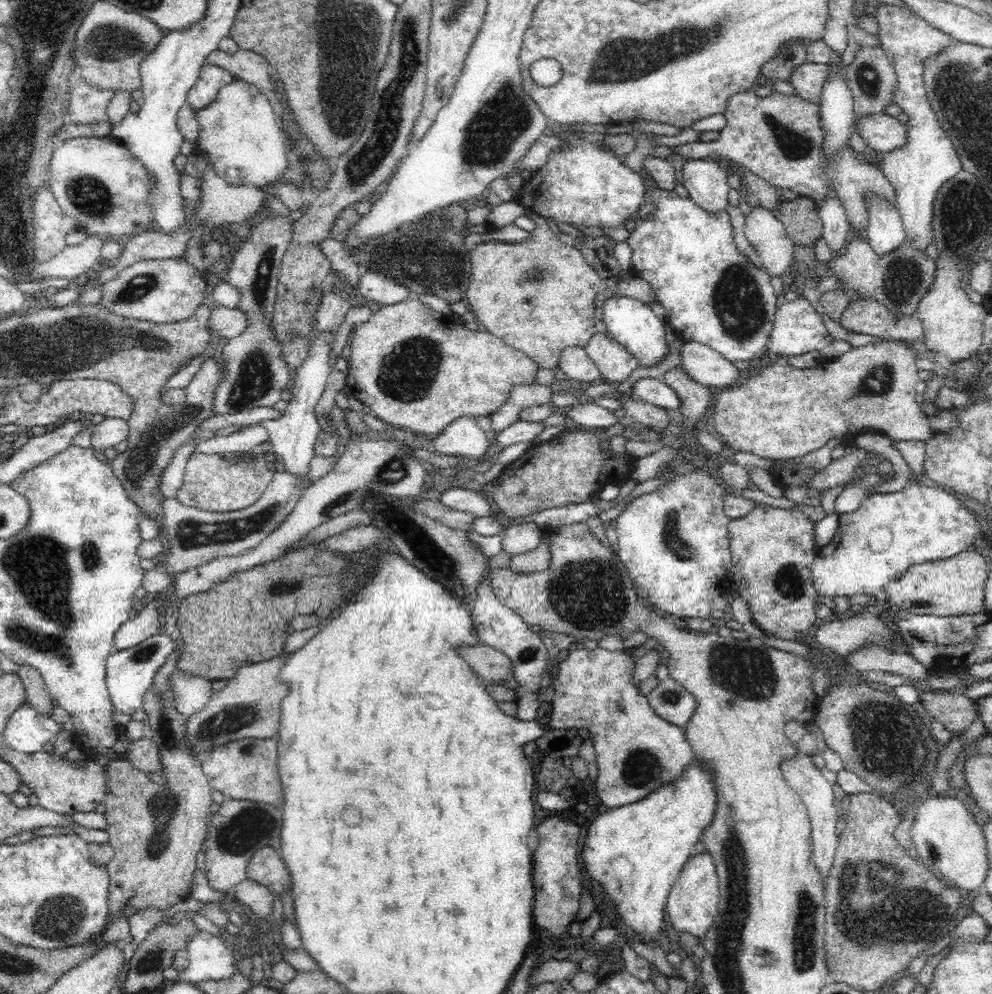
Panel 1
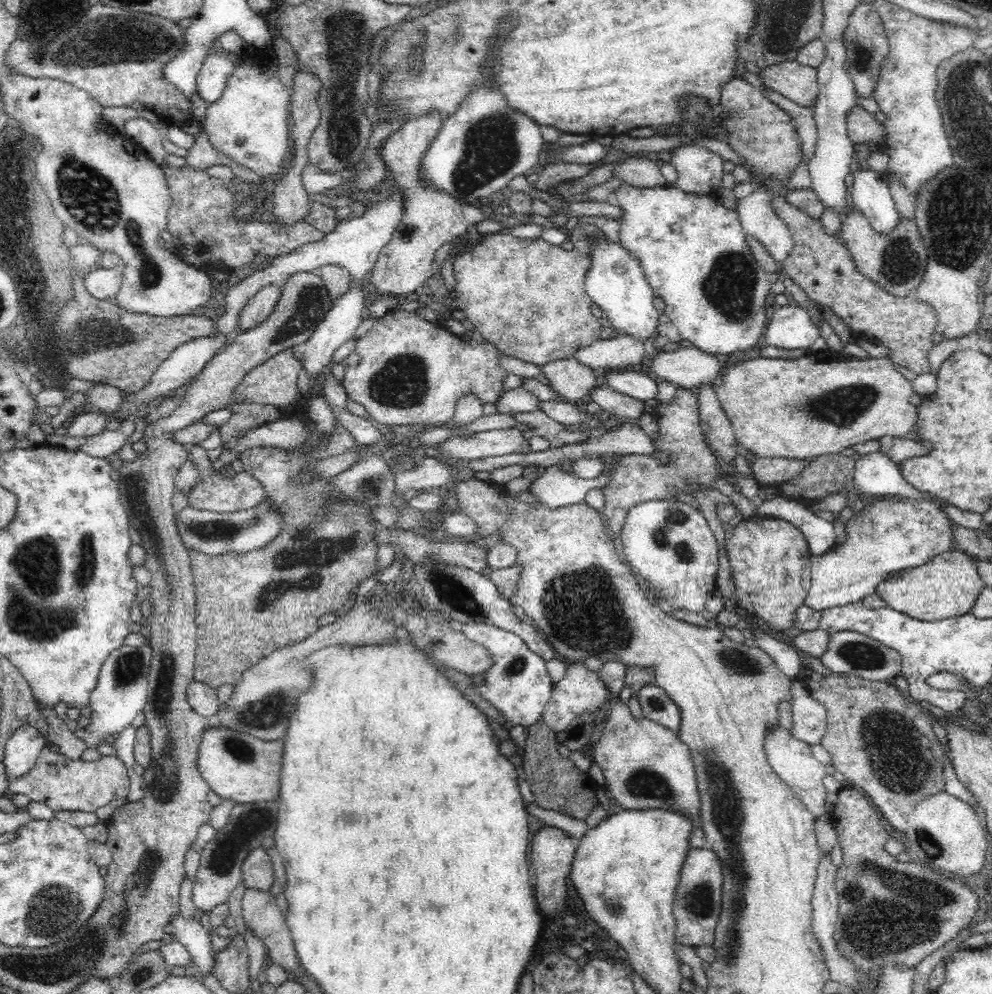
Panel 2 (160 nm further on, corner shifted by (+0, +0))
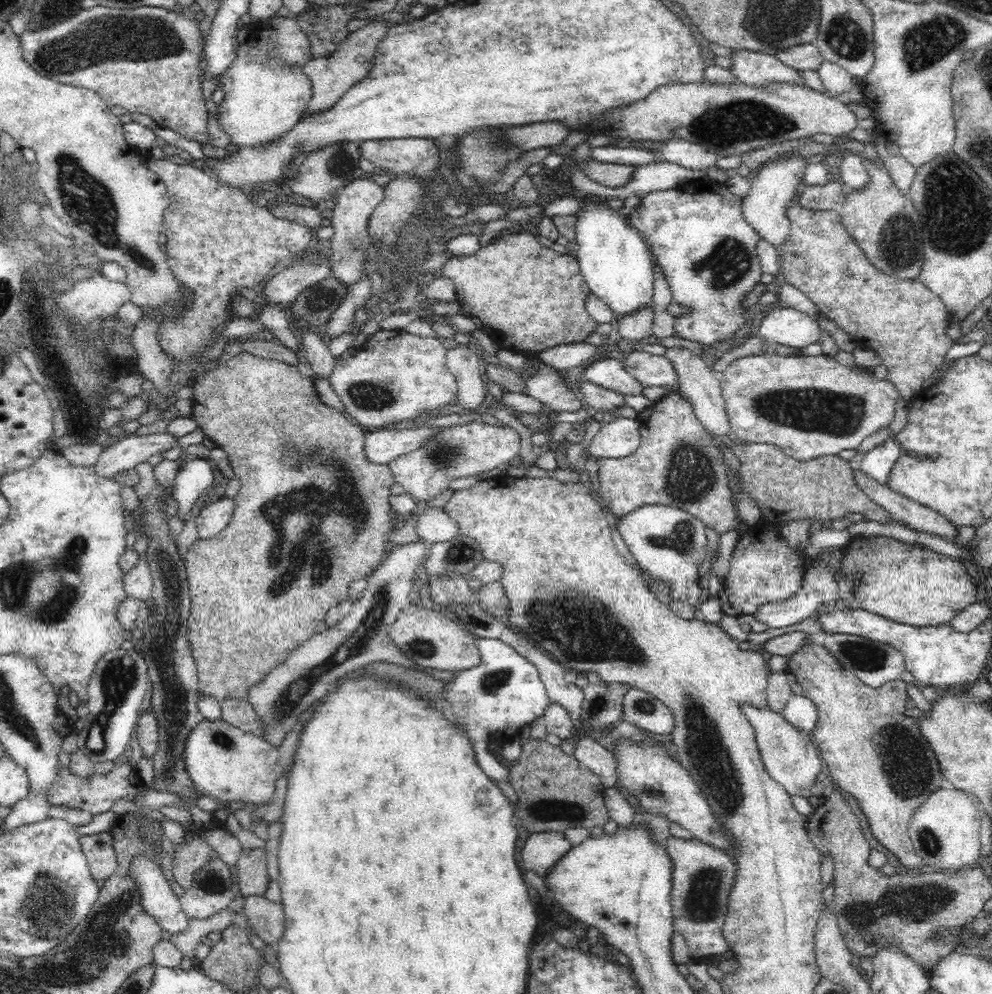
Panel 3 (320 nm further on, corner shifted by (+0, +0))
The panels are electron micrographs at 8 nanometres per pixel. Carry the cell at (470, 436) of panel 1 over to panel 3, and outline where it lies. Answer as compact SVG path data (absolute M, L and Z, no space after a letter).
M451 343L446 363L457 380L457 400L463 409L476 412L486 405L488 395L478 371L478 358L467 345Z

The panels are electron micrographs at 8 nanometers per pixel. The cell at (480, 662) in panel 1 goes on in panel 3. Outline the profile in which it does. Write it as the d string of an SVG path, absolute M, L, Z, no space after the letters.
M408 604L402 609L386 633L406 659L414 661L416 666L422 668L463 672L480 664L481 656L474 638L470 634L466 634L450 618L442 616L436 610L422 608L420 604Z

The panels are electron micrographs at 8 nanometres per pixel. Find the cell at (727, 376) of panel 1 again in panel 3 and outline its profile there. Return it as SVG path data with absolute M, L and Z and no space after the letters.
M631 350L622 362L622 366L642 385L642 388L675 389L676 373L672 363L664 355L653 355L643 350Z

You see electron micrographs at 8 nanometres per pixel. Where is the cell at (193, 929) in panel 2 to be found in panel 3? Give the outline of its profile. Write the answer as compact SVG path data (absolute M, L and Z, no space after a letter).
M137 855L132 860L128 876L141 890L142 909L162 931L176 935L188 929L189 920L182 911L180 898L166 879L160 861L154 864L151 859Z

